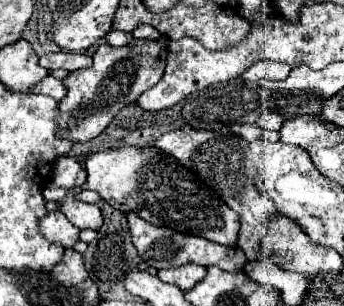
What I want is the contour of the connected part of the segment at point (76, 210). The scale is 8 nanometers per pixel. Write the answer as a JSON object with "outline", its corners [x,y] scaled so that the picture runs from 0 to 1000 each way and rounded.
{"outline":[[[198,621],[198,634],[169,654],[169,686],[192,699],[192,712],[227,739],[227,745],[273,745],[285,752],[297,739],[297,699],[279,667],[250,667],[227,654],[227,634]]]}

